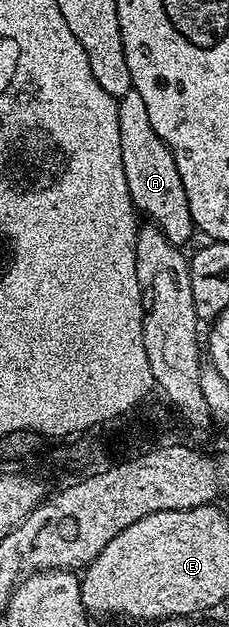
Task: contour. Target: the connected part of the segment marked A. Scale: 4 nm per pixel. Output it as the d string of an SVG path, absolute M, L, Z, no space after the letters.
M130 87L128 94L117 97L118 117L120 118L120 158L124 158L124 178L128 182L128 194L132 198L135 209L149 223L161 230L173 244L186 246L190 235L195 235L194 219L188 210L188 194L184 194L184 182L180 182L180 170L176 170L176 158L172 158L172 150L152 130L152 121L148 118L148 110L144 106L144 98L138 91Z

